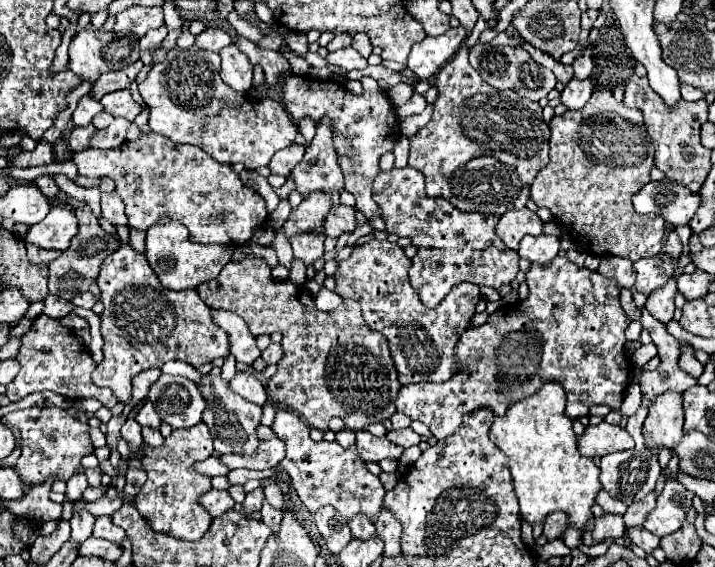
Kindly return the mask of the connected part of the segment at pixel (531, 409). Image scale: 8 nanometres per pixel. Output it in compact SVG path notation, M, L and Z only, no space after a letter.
M548 382L530 398L512 404L504 418L494 418L490 440L508 456L522 520L538 524L546 522L548 514L554 510L562 510L568 516L568 524L584 534L588 520L594 518L592 506L596 504L596 496L602 490L598 480L600 468L592 458L584 458L578 452L572 420L564 416L564 406L564 388L556 382Z

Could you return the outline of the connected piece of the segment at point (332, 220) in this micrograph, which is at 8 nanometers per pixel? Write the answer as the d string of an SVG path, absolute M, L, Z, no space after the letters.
M338 206L332 208L326 216L326 236L330 238L340 238L342 234L352 234L356 230L356 216L354 216L354 208L350 206Z

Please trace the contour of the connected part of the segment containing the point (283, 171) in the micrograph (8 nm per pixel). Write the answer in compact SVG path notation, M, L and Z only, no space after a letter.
M290 144L288 148L280 150L274 154L274 158L270 160L270 170L272 174L280 174L280 176L288 176L290 170L304 158L304 146L300 144Z

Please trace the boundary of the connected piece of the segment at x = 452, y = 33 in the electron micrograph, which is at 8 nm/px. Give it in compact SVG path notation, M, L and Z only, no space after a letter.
M462 26L450 28L436 38L424 38L422 42L412 46L412 52L408 56L408 68L412 68L420 80L432 78L442 68L442 64L446 64L458 52L464 38L466 30Z

